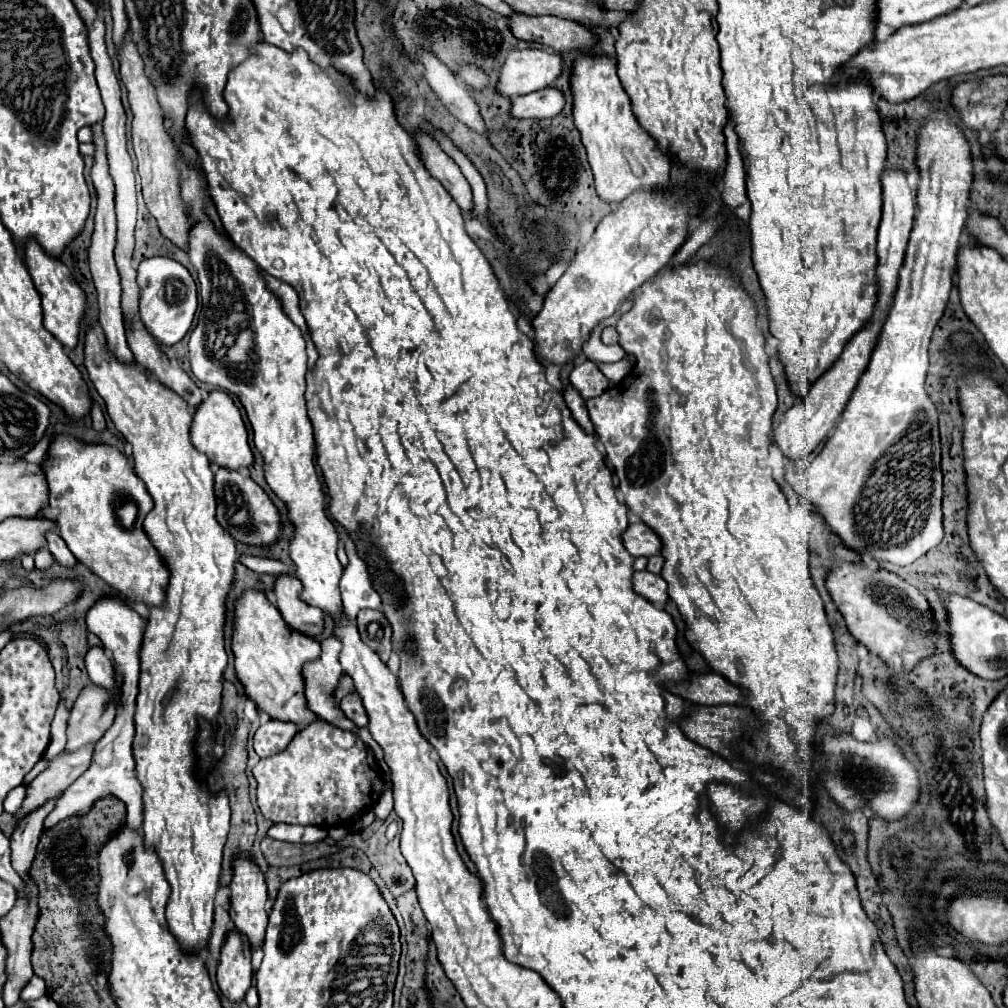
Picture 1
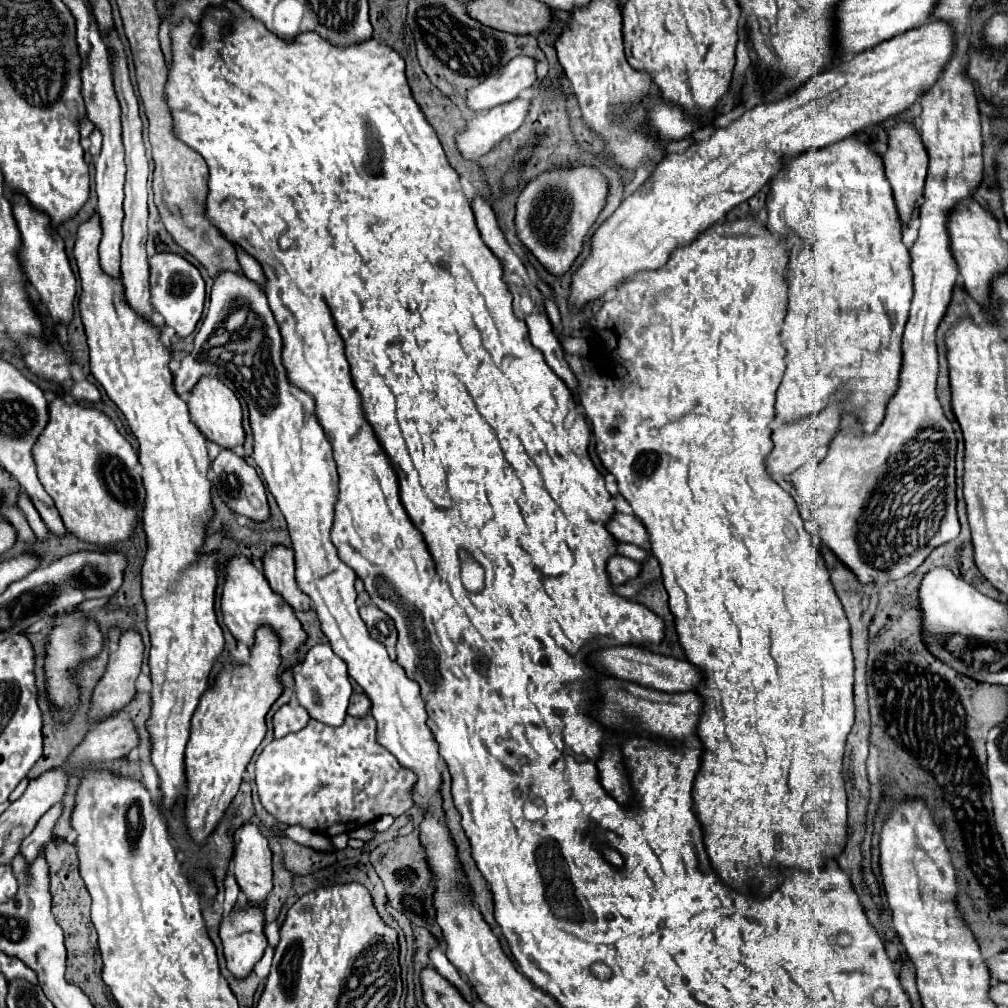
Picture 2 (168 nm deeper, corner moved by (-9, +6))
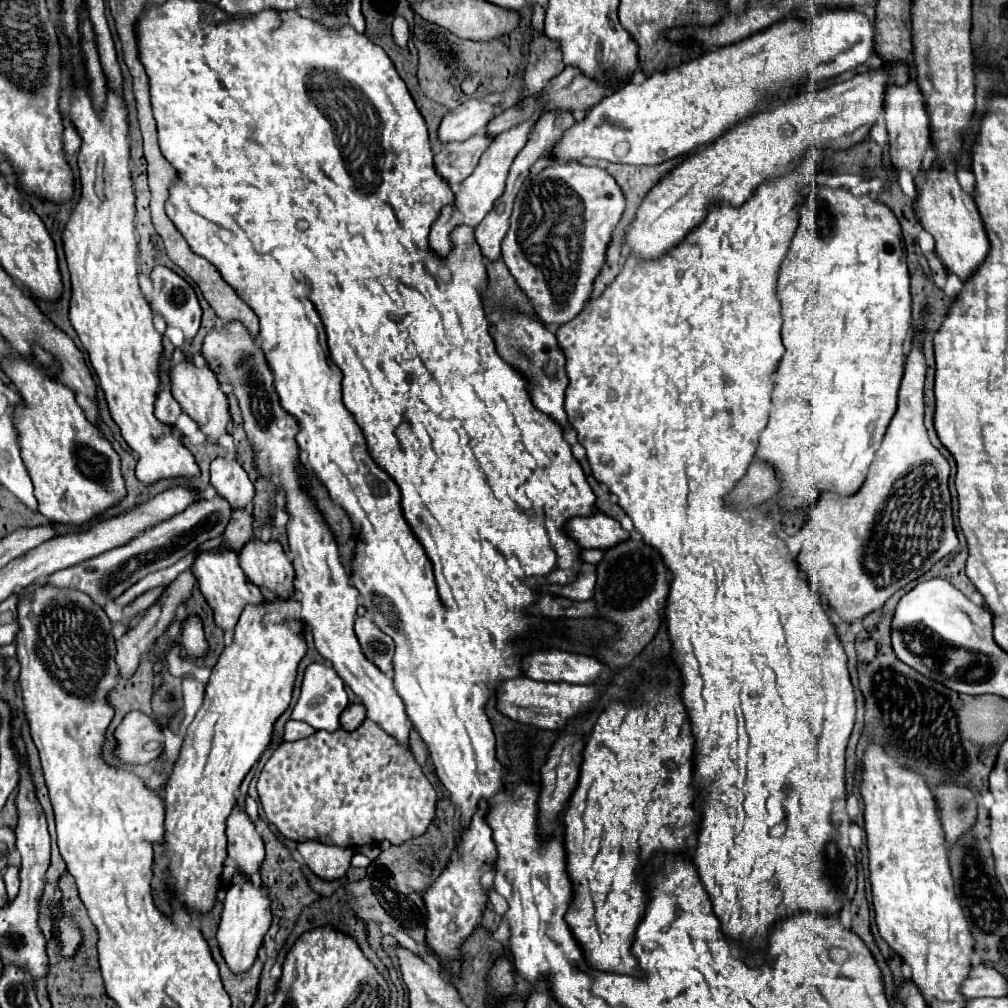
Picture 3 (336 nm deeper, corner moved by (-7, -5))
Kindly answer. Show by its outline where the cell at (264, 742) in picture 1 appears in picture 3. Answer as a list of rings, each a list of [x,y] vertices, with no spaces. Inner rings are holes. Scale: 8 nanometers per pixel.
[[[289,719],[285,723],[285,733],[283,733],[283,741],[297,741],[297,739],[303,739],[307,735],[311,735],[313,729],[311,725],[305,725],[305,723],[299,723],[299,721],[293,721]]]

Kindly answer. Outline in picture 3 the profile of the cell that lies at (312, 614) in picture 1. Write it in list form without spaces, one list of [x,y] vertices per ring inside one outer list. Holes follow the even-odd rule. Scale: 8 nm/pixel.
[[[251,539],[243,551],[239,551],[239,563],[241,563],[241,569],[243,573],[247,575],[247,579],[257,585],[257,587],[265,587],[269,589],[277,599],[291,599],[295,595],[295,571],[291,567],[291,561],[289,557],[285,555],[283,547],[279,541],[259,541],[259,539]]]

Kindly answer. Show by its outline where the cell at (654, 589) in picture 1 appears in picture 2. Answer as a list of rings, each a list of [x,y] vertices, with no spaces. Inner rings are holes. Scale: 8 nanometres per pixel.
[[[613,556],[607,560],[607,572],[611,584],[623,584],[629,578],[635,578],[639,574],[639,564],[635,560],[629,560],[625,556]]]

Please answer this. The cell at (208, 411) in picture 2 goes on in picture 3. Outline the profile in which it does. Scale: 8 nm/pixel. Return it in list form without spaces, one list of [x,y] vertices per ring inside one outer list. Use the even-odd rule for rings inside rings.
[[[181,361],[171,367],[171,383],[173,383],[173,397],[181,405],[183,413],[187,413],[199,429],[209,437],[211,443],[219,443],[219,437],[227,433],[229,425],[229,403],[225,393],[219,389],[215,373],[209,367],[195,367],[191,361]]]

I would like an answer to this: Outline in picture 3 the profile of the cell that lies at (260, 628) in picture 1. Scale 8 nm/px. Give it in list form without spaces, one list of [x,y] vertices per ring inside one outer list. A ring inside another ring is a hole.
[[[205,551],[197,557],[197,561],[191,567],[195,571],[195,577],[199,581],[199,589],[205,595],[207,603],[211,605],[215,613],[215,623],[223,631],[233,631],[235,621],[239,621],[239,615],[245,605],[261,605],[265,603],[265,597],[259,587],[255,587],[241,571],[239,557],[233,551]]]

